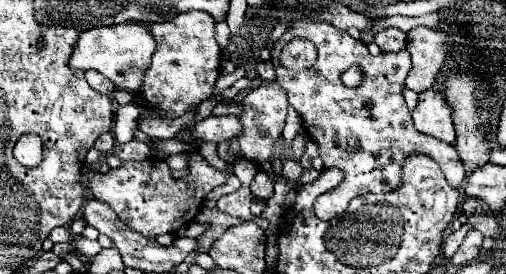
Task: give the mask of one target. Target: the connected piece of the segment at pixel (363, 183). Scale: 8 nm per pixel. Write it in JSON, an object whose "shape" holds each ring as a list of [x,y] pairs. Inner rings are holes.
{"shape":[[[299,17],[293,19],[293,29],[285,33],[271,49],[271,63],[275,65],[277,83],[289,95],[291,107],[303,117],[309,137],[319,143],[319,157],[323,159],[325,167],[339,167],[345,173],[345,179],[333,191],[317,197],[315,215],[321,221],[339,217],[347,209],[349,201],[357,195],[397,189],[401,181],[401,165],[409,153],[425,153],[433,157],[441,165],[449,185],[459,187],[463,183],[465,169],[455,147],[419,133],[413,125],[409,109],[405,109],[403,89],[411,69],[411,57],[407,49],[373,57],[367,51],[367,45],[359,39],[353,39],[349,33],[329,23],[317,23],[309,17]],[[293,39],[305,39],[315,45],[317,61],[313,67],[289,71],[279,63],[283,47]],[[349,65],[359,65],[365,73],[365,81],[357,89],[347,89],[341,83],[341,73]]]}

